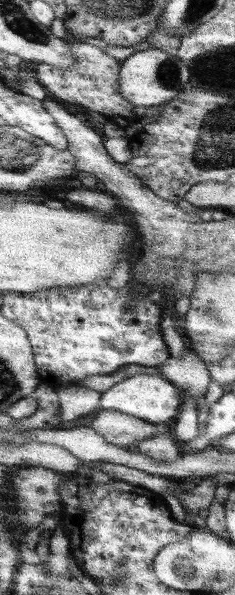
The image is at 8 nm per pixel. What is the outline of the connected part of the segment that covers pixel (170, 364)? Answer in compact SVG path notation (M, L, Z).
M184 350L179 358L169 356L160 366L159 375L171 381L181 391L185 389L196 407L211 382L207 363L191 350Z

